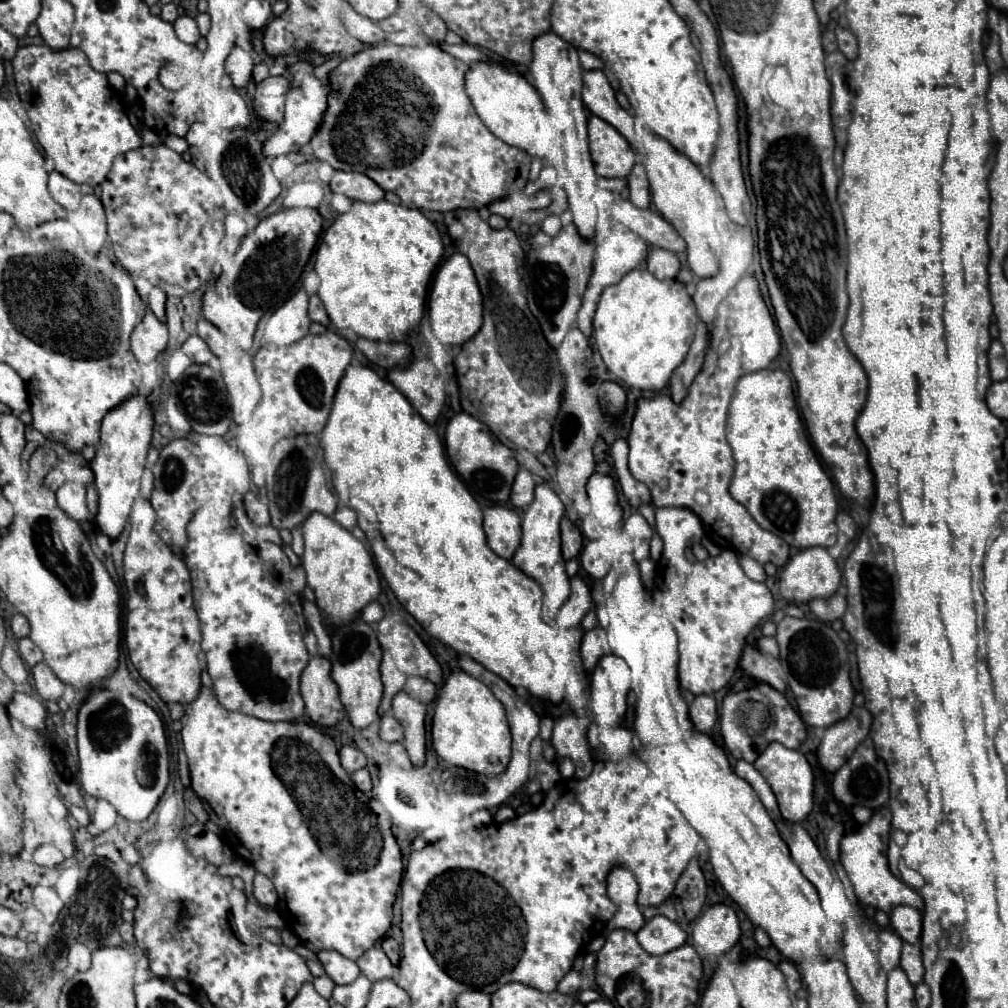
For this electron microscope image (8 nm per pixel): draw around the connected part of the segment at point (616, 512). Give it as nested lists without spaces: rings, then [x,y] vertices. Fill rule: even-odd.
[[[603,443],[595,449],[599,459],[599,471],[589,479],[587,493],[593,505],[593,515],[601,521],[601,525],[617,525],[621,519],[621,509],[617,505],[617,493],[613,487],[613,479],[607,477],[607,465],[603,463]]]

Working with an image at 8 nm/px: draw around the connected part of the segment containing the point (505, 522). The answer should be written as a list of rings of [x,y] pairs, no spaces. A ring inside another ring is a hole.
[[[493,505],[483,509],[483,529],[487,545],[503,559],[511,559],[521,539],[521,519],[511,507]]]

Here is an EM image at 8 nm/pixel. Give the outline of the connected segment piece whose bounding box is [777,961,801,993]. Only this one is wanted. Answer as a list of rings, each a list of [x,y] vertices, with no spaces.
[[[781,961],[777,967],[779,967],[779,969],[781,969],[781,973],[785,975],[787,985],[789,985],[789,991],[791,991],[791,993],[795,993],[795,991],[801,987],[801,973],[799,973],[797,965],[795,965],[795,963],[791,963],[791,961]]]

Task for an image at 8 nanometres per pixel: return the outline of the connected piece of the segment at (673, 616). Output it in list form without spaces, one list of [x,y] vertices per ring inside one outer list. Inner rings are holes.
[[[679,507],[655,509],[655,517],[657,517],[657,533],[665,543],[661,557],[661,563],[665,565],[665,591],[653,595],[653,605],[671,621],[679,639],[677,645],[679,687],[681,691],[691,691],[693,695],[713,695],[731,681],[737,669],[745,637],[763,617],[771,615],[773,597],[765,587],[765,583],[757,583],[743,573],[735,551],[723,551],[717,557],[709,557],[709,561],[693,561],[693,563],[687,561],[685,547],[697,543],[699,538],[704,536],[701,520],[695,513],[691,513],[691,509],[679,509]]]

